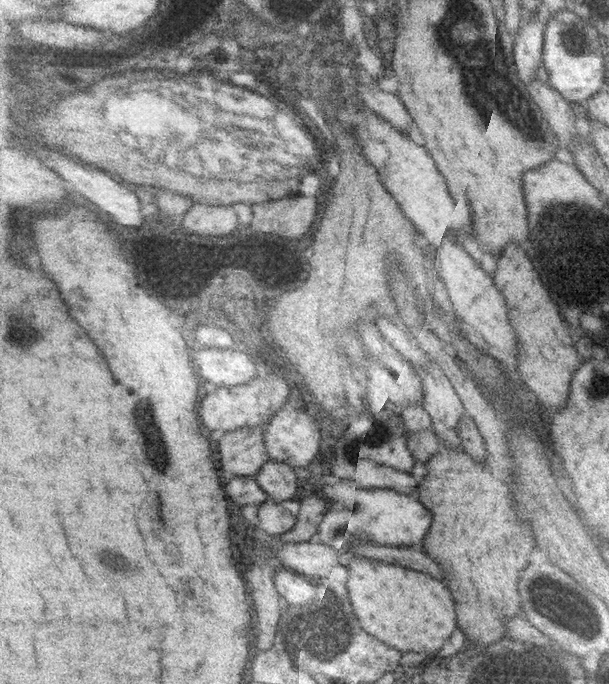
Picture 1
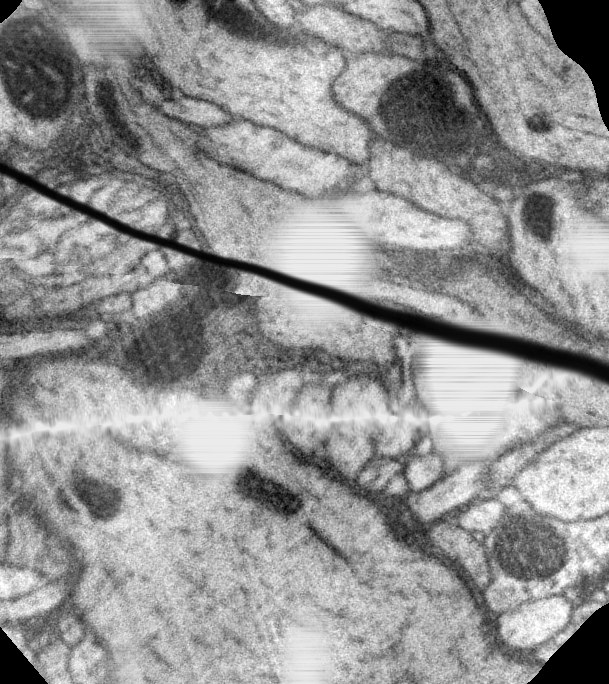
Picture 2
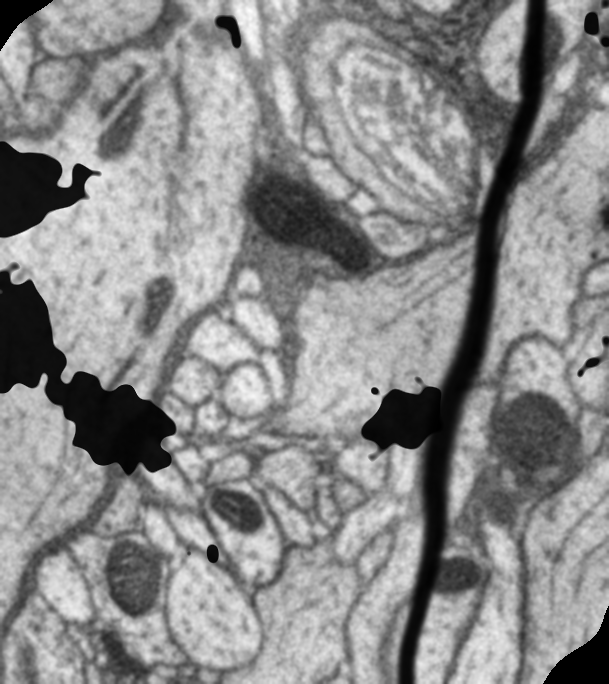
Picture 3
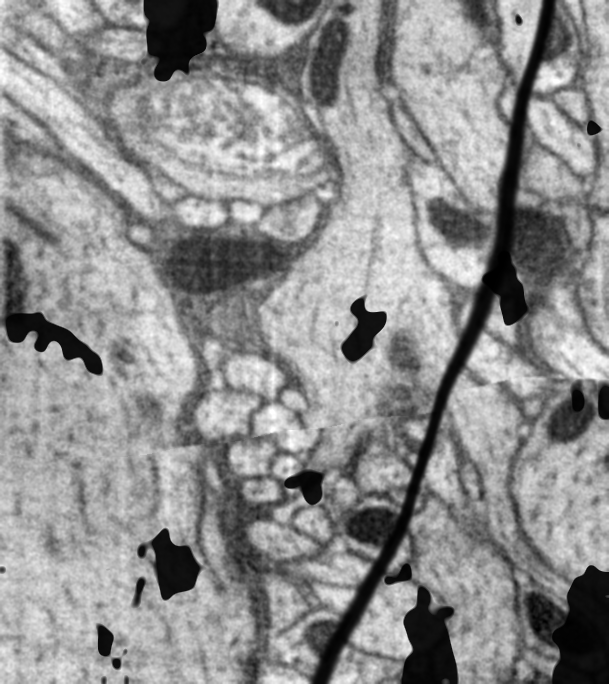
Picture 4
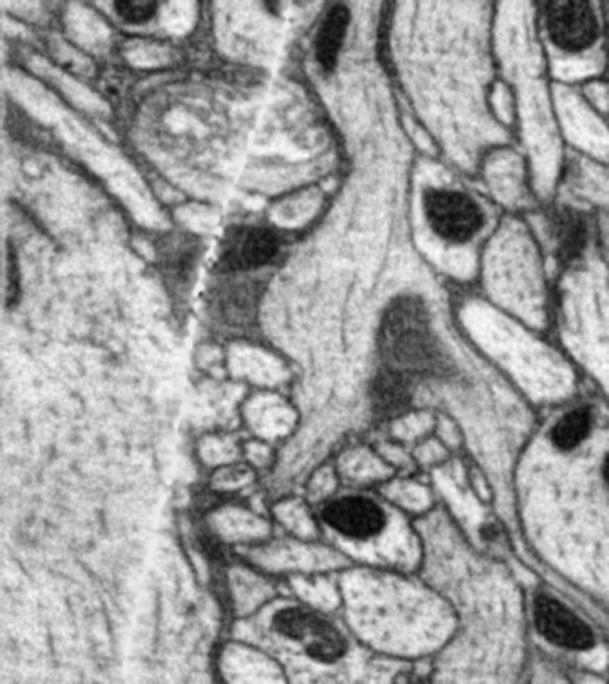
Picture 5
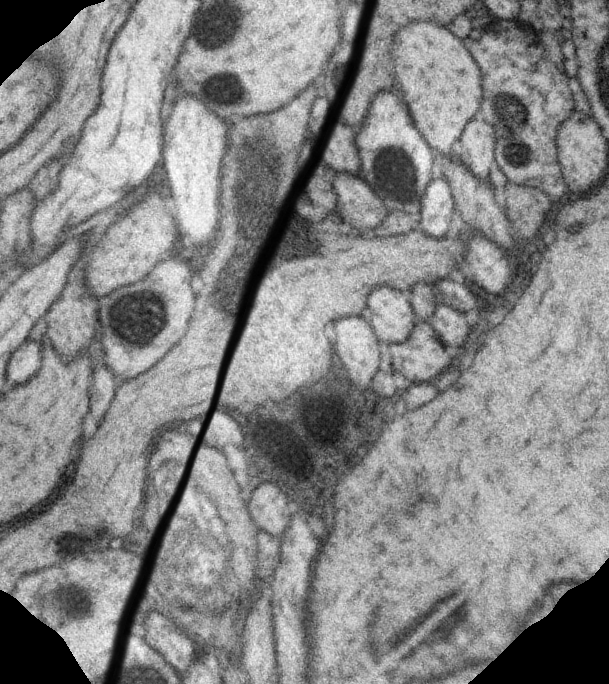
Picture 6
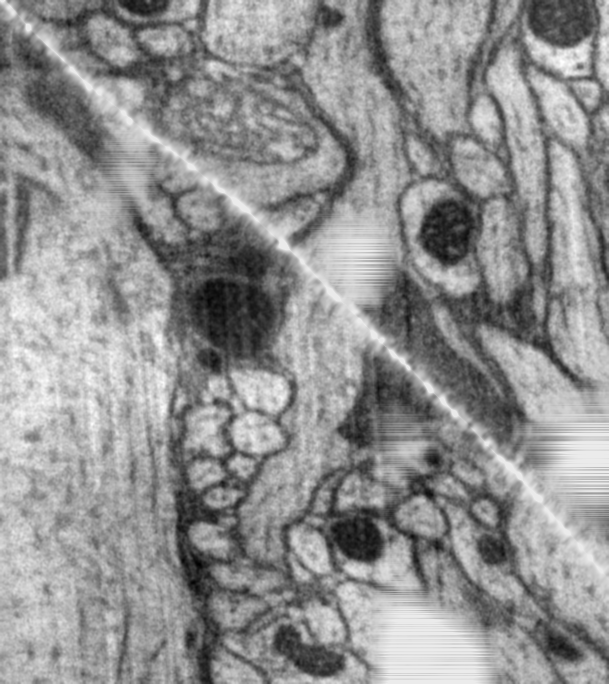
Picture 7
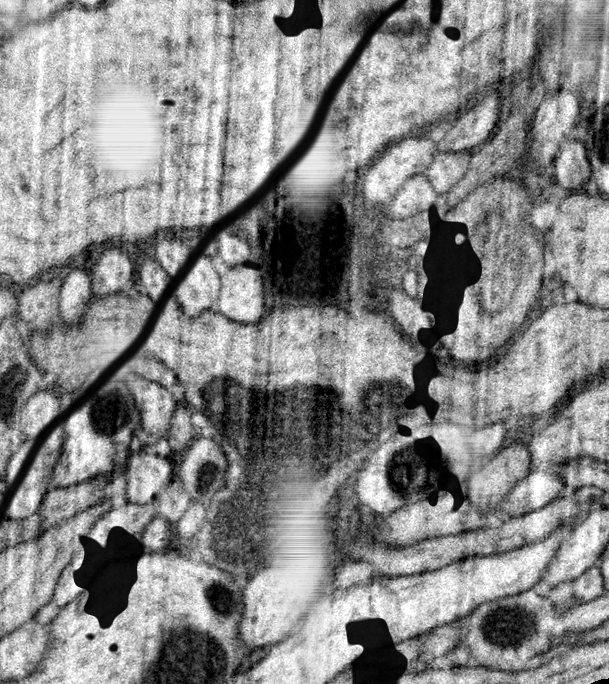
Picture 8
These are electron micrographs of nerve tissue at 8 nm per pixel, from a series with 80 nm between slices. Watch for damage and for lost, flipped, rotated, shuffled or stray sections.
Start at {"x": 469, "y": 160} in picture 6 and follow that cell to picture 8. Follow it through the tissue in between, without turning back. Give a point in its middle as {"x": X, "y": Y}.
{"x": 39, "y": 413}

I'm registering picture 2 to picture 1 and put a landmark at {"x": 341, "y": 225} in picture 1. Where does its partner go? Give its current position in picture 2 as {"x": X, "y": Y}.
{"x": 227, "y": 228}

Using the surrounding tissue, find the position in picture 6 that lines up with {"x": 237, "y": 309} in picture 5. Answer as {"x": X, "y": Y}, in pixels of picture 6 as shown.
{"x": 326, "y": 406}

